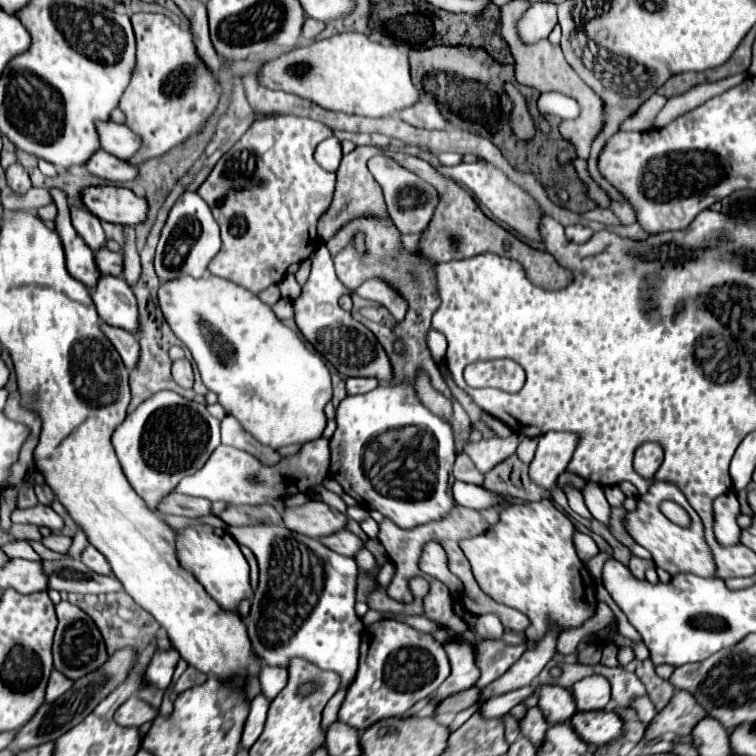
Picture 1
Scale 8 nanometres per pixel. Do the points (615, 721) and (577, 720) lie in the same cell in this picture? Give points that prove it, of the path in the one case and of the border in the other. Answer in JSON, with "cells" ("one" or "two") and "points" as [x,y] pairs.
{"cells":"one","points":[[611,731],[586,732]]}

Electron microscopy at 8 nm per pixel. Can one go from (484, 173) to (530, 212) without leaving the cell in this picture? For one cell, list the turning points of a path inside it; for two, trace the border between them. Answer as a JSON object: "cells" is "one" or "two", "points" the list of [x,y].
{"cells":"one","points":[[479,189]]}

